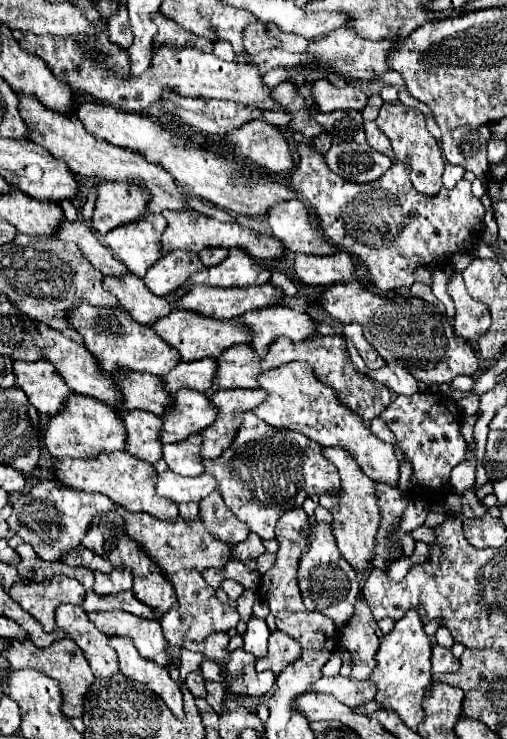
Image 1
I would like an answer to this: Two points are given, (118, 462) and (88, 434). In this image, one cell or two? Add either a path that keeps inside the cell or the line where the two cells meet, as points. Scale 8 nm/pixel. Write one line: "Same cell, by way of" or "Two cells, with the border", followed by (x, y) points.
Two cells, with the border (54, 458), (95, 458), (97, 457), (97, 455), (111, 454), (115, 451), (125, 450)

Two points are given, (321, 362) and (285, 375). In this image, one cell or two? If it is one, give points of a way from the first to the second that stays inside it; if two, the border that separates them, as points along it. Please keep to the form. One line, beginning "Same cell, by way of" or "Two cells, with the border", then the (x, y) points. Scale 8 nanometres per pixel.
Two cells, with the border (262, 370), (274, 369), (293, 361), (308, 363), (313, 368), (316, 378), (320, 379), (321, 383), (332, 387), (337, 397), (350, 409)

